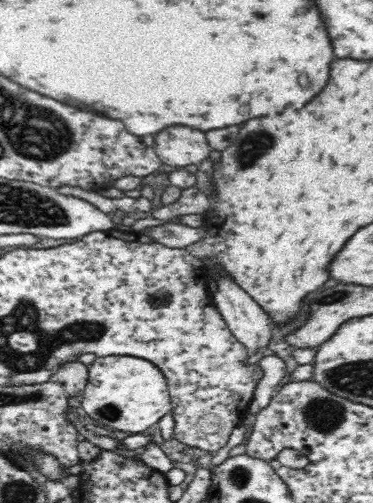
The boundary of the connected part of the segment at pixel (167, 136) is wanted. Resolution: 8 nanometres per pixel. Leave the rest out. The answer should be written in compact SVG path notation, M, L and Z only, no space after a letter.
M167 127L155 135L155 151L165 165L184 168L198 165L211 155L205 133L191 127Z

